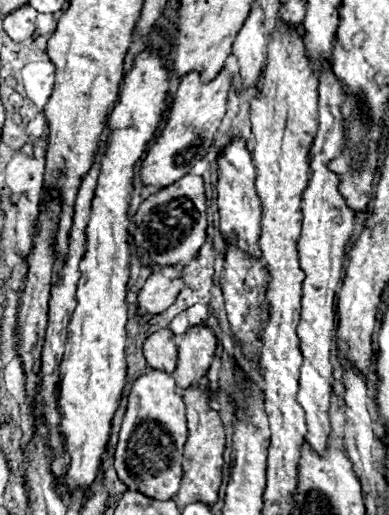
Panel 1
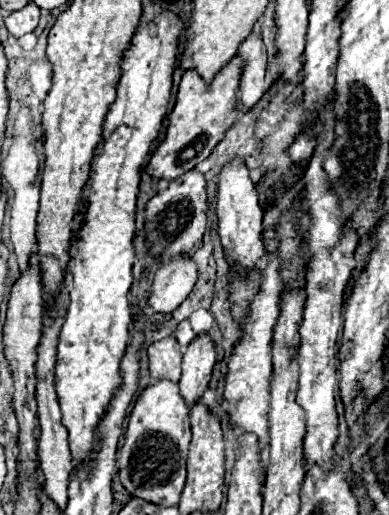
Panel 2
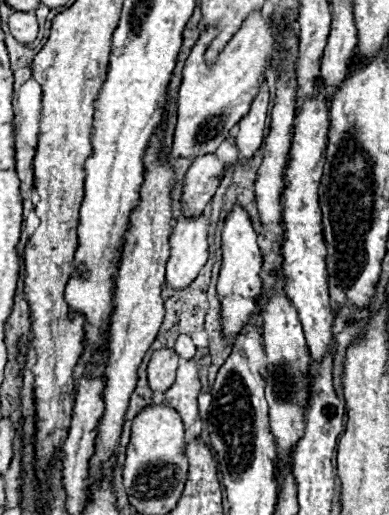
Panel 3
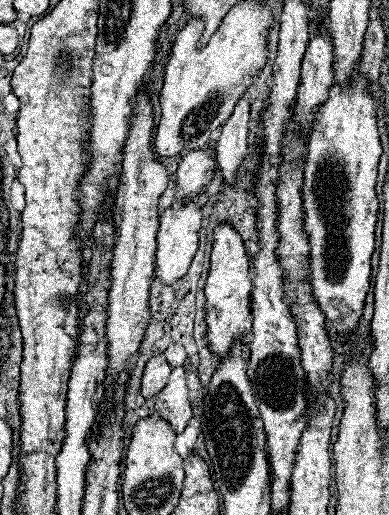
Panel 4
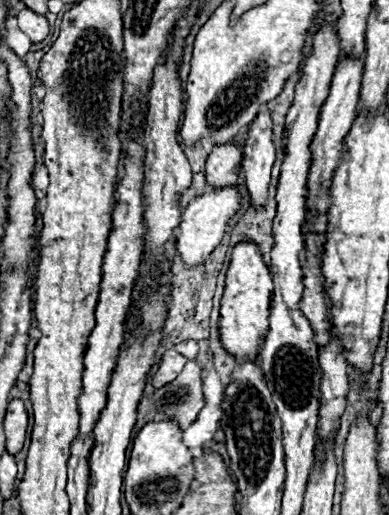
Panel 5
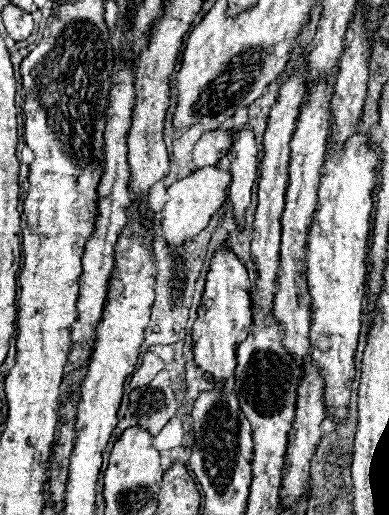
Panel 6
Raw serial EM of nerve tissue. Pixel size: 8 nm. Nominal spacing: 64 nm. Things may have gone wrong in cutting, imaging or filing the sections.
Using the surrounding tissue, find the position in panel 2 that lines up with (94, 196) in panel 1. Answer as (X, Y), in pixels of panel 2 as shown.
(94, 195)

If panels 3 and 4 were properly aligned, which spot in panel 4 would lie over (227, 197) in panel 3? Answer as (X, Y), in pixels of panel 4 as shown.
(212, 199)

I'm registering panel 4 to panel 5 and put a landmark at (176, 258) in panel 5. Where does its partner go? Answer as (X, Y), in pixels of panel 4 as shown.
(156, 263)

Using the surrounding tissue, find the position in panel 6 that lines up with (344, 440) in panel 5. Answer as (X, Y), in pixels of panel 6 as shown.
(321, 444)

